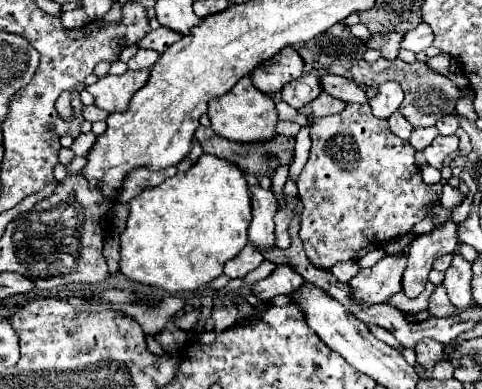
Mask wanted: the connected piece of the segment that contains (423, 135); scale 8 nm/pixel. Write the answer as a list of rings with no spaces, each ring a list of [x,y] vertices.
[[[424,127],[424,129],[414,129],[412,131],[412,137],[410,137],[410,145],[416,149],[416,151],[422,151],[426,145],[432,143],[432,139],[438,135],[436,127]]]

